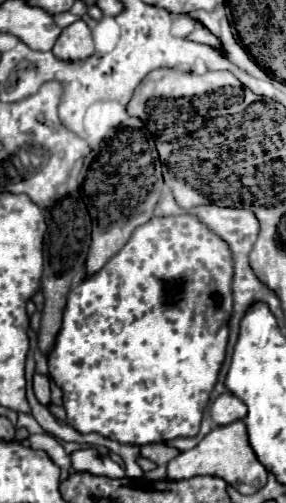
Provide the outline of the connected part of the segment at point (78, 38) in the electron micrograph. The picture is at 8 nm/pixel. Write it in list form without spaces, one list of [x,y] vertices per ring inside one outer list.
[[[77,19],[75,23],[67,25],[55,47],[53,53],[57,59],[71,59],[71,61],[79,61],[89,57],[95,51],[93,47],[93,39],[91,39],[91,29],[87,27],[87,23],[83,19]]]

